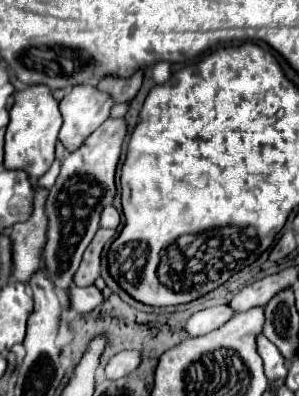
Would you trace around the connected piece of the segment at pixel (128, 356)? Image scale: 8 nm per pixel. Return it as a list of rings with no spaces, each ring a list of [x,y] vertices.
[[[121,351],[109,359],[109,363],[105,367],[105,377],[107,379],[121,379],[121,377],[129,375],[133,369],[137,369],[139,361],[141,361],[139,351]]]

